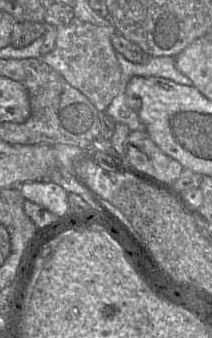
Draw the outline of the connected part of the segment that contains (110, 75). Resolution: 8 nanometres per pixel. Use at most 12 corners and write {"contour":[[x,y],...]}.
{"contour":[[74,18],[41,59],[98,111],[118,95],[114,25]]}

